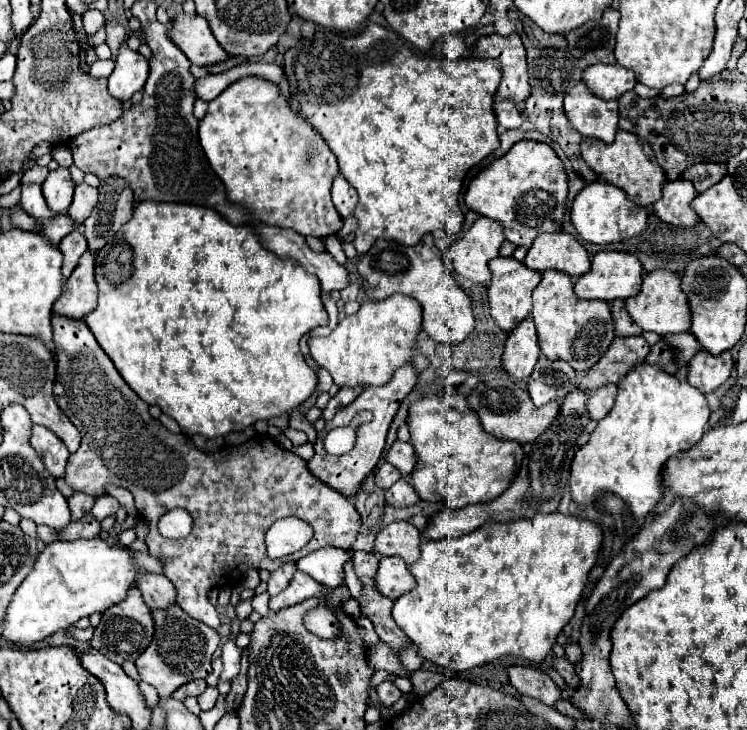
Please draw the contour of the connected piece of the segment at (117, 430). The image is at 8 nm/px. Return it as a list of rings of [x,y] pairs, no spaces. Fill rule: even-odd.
[[[53,316],[53,342],[57,352],[57,382],[55,382],[55,400],[61,406],[61,410],[67,414],[67,418],[77,426],[81,432],[81,446],[77,454],[69,456],[67,462],[67,474],[65,482],[79,492],[85,492],[89,496],[103,496],[105,486],[113,484],[119,488],[127,488],[133,498],[139,514],[149,524],[149,536],[147,536],[147,548],[153,558],[157,558],[163,566],[163,574],[175,584],[177,588],[177,604],[195,620],[201,620],[203,624],[211,626],[213,630],[219,630],[221,620],[215,606],[209,602],[209,590],[217,586],[233,586],[241,584],[241,576],[255,568],[255,570],[277,570],[285,562],[297,562],[311,550],[323,548],[323,546],[335,546],[349,550],[357,538],[361,516],[355,510],[349,496],[341,496],[335,488],[323,484],[319,478],[315,478],[307,462],[295,456],[293,452],[281,450],[273,438],[269,436],[257,436],[241,446],[229,448],[223,456],[209,456],[201,450],[193,448],[193,442],[185,434],[171,434],[161,426],[159,420],[151,418],[149,406],[131,390],[127,388],[125,380],[115,370],[109,356],[101,350],[95,336],[89,332],[87,324],[73,324],[73,320],[61,320],[61,316]],[[171,508],[185,508],[193,516],[193,530],[183,540],[169,540],[163,538],[157,532],[159,518],[169,512]],[[285,516],[295,516],[305,522],[309,522],[315,530],[315,536],[303,550],[279,558],[269,560],[265,554],[265,532],[267,528]]]

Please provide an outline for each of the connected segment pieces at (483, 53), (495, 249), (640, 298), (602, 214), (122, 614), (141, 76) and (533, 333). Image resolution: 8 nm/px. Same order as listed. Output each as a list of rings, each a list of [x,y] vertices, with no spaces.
[[[517,32],[509,36],[491,34],[491,36],[479,38],[473,48],[473,56],[493,58],[501,62],[503,80],[495,92],[495,102],[501,102],[501,100],[523,102],[529,96],[525,48]]]
[[[481,216],[449,250],[455,272],[471,282],[487,284],[491,280],[487,262],[499,254],[503,240],[503,226],[497,220]]]
[[[653,270],[643,276],[643,286],[637,296],[631,296],[625,300],[627,312],[631,318],[643,328],[657,332],[659,336],[667,334],[677,334],[677,332],[687,332],[691,328],[691,310],[687,296],[681,290],[681,280],[675,272],[665,272],[665,270]]]
[[[591,182],[575,198],[571,208],[571,222],[583,240],[591,244],[611,244],[645,232],[649,224],[649,212],[647,208],[629,202],[621,188],[609,182]]]
[[[129,588],[127,596],[123,602],[113,604],[111,608],[107,608],[101,616],[101,624],[95,628],[93,638],[91,638],[91,646],[97,648],[103,656],[107,656],[109,660],[123,664],[123,662],[135,662],[137,656],[149,646],[151,638],[153,638],[153,620],[149,616],[149,608],[145,606],[145,602],[141,600],[141,594],[137,592],[137,588]]]
[[[123,44],[115,60],[115,70],[109,76],[109,94],[121,102],[131,100],[135,92],[143,90],[147,74],[147,60],[139,52],[133,52]]]
[[[525,318],[507,336],[503,352],[503,368],[515,380],[525,380],[531,376],[537,358],[539,358],[537,330],[533,328],[533,320]]]

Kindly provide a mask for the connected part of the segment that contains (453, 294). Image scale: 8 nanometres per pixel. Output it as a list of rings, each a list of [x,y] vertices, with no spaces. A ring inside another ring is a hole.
[[[377,240],[377,246],[373,246],[365,256],[361,256],[359,264],[359,274],[363,278],[363,286],[367,290],[367,296],[371,300],[385,300],[391,294],[405,294],[415,298],[421,308],[423,308],[423,330],[437,342],[441,344],[461,344],[469,332],[473,332],[475,328],[475,318],[471,312],[471,300],[469,296],[461,290],[461,286],[451,278],[451,274],[447,272],[445,264],[443,264],[443,256],[439,252],[437,246],[425,246],[425,244],[417,244],[417,246],[401,246],[397,242],[389,242],[389,240]]]

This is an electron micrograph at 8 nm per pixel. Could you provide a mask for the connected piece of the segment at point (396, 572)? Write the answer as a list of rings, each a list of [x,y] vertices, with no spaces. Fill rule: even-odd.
[[[387,556],[379,560],[375,584],[377,584],[377,590],[381,590],[381,594],[385,594],[391,600],[397,600],[401,594],[415,588],[415,578],[407,570],[405,560],[397,556]]]

